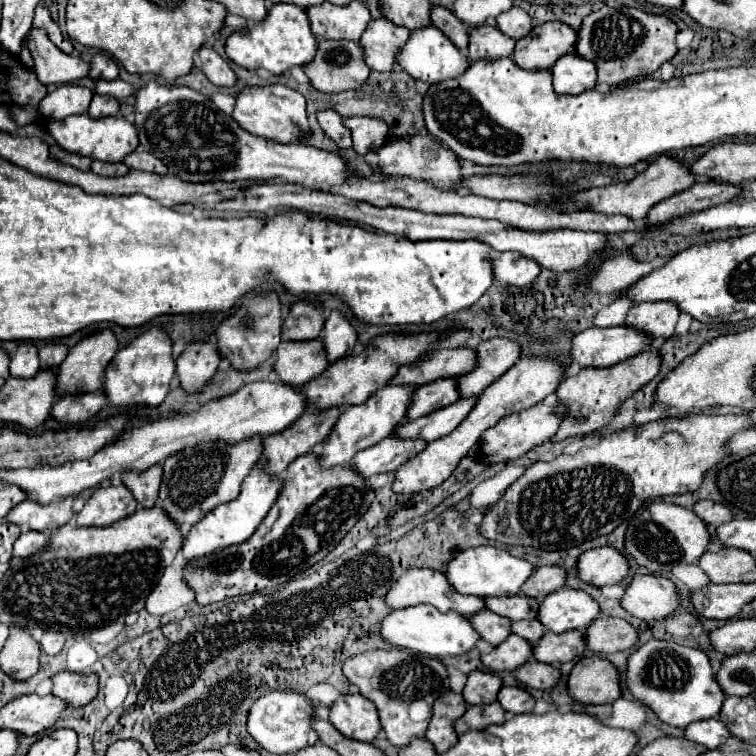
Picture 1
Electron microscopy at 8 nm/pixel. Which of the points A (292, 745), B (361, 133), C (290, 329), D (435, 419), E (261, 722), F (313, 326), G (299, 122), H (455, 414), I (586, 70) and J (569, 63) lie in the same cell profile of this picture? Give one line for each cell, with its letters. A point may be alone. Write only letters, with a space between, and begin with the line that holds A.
A E
B
C F
D H
G
I J

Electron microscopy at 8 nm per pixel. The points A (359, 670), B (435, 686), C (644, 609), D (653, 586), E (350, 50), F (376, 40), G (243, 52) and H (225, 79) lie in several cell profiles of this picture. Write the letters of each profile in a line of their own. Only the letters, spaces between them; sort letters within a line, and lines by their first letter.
A B
C D
E
F
G
H

